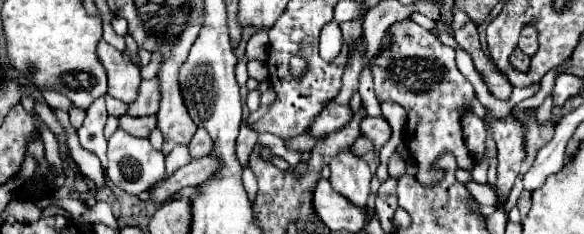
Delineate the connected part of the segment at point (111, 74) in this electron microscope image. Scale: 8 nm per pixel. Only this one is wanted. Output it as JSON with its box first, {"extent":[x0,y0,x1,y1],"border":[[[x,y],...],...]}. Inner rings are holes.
{"extent":[98,41,140,103],"border":[[[106,41],[98,45],[98,57],[108,73],[108,95],[114,99],[128,103],[136,101],[136,91],[140,87],[140,67],[124,61],[122,53],[116,51]]]}

